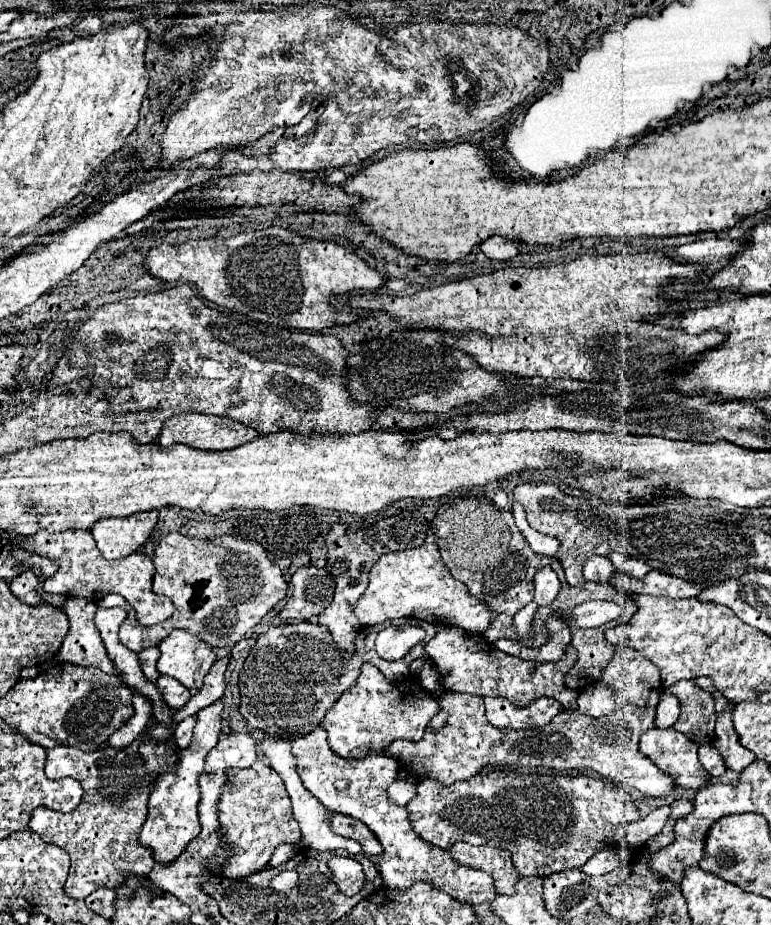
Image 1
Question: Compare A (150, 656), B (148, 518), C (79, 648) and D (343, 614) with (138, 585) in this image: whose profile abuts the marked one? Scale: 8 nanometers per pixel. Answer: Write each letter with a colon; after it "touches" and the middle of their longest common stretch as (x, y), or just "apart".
A: apart
B: touches (103, 555)
C: touches (81, 597)
D: apart

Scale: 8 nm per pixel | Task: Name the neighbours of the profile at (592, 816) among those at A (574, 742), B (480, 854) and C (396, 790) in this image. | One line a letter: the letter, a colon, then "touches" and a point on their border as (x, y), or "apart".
A: touches (448, 784)
B: touches (493, 847)
C: touches (415, 795)

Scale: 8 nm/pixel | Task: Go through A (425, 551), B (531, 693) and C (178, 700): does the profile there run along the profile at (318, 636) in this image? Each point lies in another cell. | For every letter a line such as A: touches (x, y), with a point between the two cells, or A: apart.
A: touches (403, 617)
B: touches (424, 650)
C: apart

